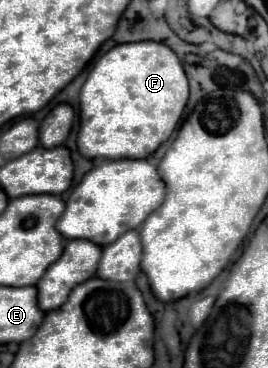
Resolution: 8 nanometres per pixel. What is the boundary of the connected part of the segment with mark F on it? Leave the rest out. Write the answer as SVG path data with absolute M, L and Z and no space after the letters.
M139 41L139 43L123 43L109 49L105 55L97 59L93 65L79 101L79 119L81 129L77 137L77 145L81 155L87 159L145 159L149 157L161 143L165 143L171 133L177 129L183 109L189 99L189 81L183 71L183 65L173 49L157 41Z

